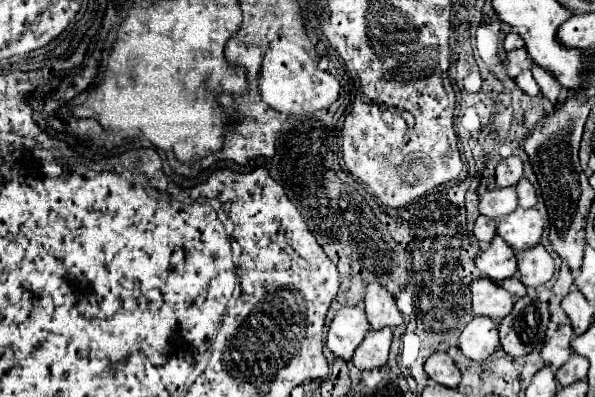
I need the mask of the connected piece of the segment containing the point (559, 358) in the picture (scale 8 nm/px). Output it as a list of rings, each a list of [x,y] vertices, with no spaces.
[[[566,323],[566,325],[560,325],[558,331],[552,335],[552,339],[548,339],[540,351],[540,357],[544,359],[544,363],[550,367],[550,369],[558,369],[560,365],[564,365],[566,359],[570,359],[572,355],[572,349],[570,349],[570,341],[572,341],[574,333],[572,333],[572,327]]]

